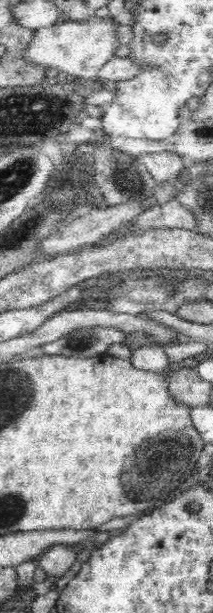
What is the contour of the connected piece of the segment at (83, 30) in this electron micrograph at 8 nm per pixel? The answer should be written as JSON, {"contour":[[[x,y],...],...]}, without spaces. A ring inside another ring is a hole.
{"contour":[[[96,16],[90,17],[88,21],[68,21],[59,25],[51,25],[34,30],[34,37],[31,38],[30,45],[22,55],[26,63],[34,64],[34,67],[46,68],[54,67],[63,72],[64,79],[71,80],[79,78],[84,80],[96,80],[99,77],[100,69],[110,58],[113,58],[116,49],[120,47],[118,33],[116,33],[118,22],[110,16],[110,19],[100,19]]]}

